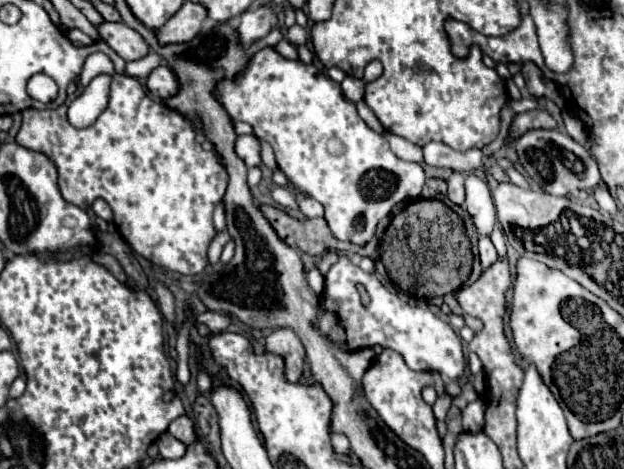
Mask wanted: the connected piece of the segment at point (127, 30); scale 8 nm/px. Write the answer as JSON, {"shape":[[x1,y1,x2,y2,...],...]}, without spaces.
{"shape":[[103,21,97,27,99,37,117,53,121,55,125,61,133,61,133,59,141,59,143,55,147,55,147,43,143,41,143,37,133,31,131,27,127,27,125,23,109,23]]}

